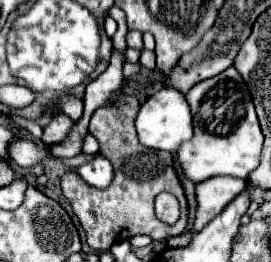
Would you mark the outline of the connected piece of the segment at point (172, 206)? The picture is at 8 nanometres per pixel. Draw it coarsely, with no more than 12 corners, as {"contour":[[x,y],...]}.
{"contour":[[161,193],[155,199],[157,219],[171,225],[179,219],[175,195]]}

